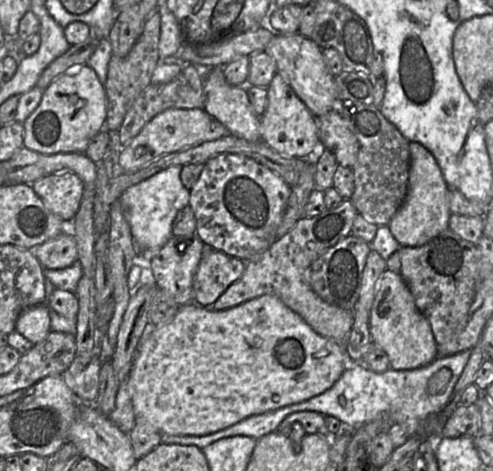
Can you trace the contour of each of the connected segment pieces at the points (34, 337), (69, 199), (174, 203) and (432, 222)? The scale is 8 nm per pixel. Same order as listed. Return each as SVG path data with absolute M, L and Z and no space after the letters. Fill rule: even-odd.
M41 304L25 309L17 318L15 330L33 344L43 341L51 331L49 306Z
M56 172L43 176L30 185L47 208L69 223L70 228L85 191L81 178L73 172Z
M172 165L163 169L127 188L119 197L118 202L139 250L159 251L172 237L172 224L177 213L189 205L190 191L181 182L181 167Z
M410 142L408 191L388 227L401 247L419 247L449 226L448 185L433 154L419 142Z

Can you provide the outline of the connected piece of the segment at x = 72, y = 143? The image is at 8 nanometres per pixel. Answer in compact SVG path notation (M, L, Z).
M87 64L69 68L44 89L37 108L25 120L24 146L43 154L85 153L91 139L106 125L107 95L95 70Z

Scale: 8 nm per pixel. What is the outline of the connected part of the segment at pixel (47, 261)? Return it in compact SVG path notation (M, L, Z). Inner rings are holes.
M71 231L64 232L29 250L45 269L63 269L78 259L77 242Z

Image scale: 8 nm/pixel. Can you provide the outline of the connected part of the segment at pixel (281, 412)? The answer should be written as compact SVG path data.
M466 350L451 356L437 357L432 363L421 368L412 370L389 368L382 373L376 373L362 363L350 361L350 365L337 382L318 396L277 410L247 417L230 427L204 436L161 434L161 443L191 445L202 450L215 441L232 436L247 436L258 441L261 437L275 432L285 417L300 411L315 411L323 416L336 417L347 429L356 429L388 414L395 424L406 425L408 435L412 436L430 414L442 410L450 401L470 354L471 351Z

